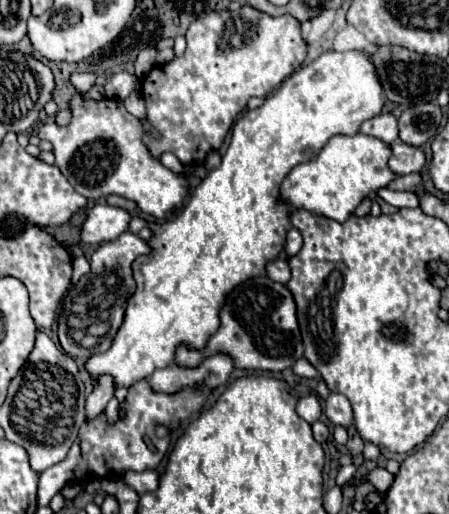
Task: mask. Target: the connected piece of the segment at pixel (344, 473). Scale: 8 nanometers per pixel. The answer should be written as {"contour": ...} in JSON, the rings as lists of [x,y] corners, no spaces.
{"contour":[[[350,464],[340,468],[336,477],[336,485],[342,487],[355,476],[356,471],[357,467],[354,464]]]}

